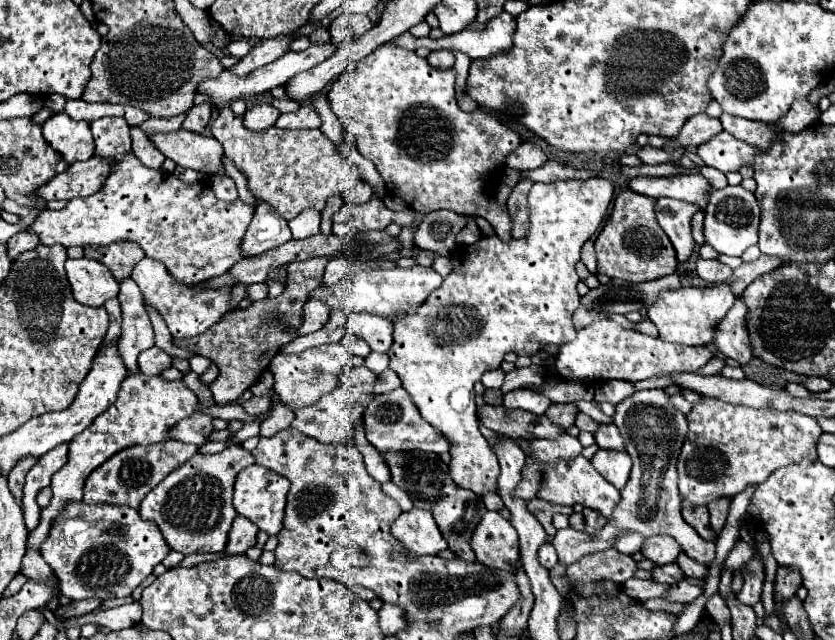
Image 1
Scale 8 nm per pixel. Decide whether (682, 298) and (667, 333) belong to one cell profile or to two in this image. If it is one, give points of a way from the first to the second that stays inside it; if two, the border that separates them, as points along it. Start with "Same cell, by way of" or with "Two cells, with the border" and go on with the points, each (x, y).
Same cell, by way of (679, 318)

